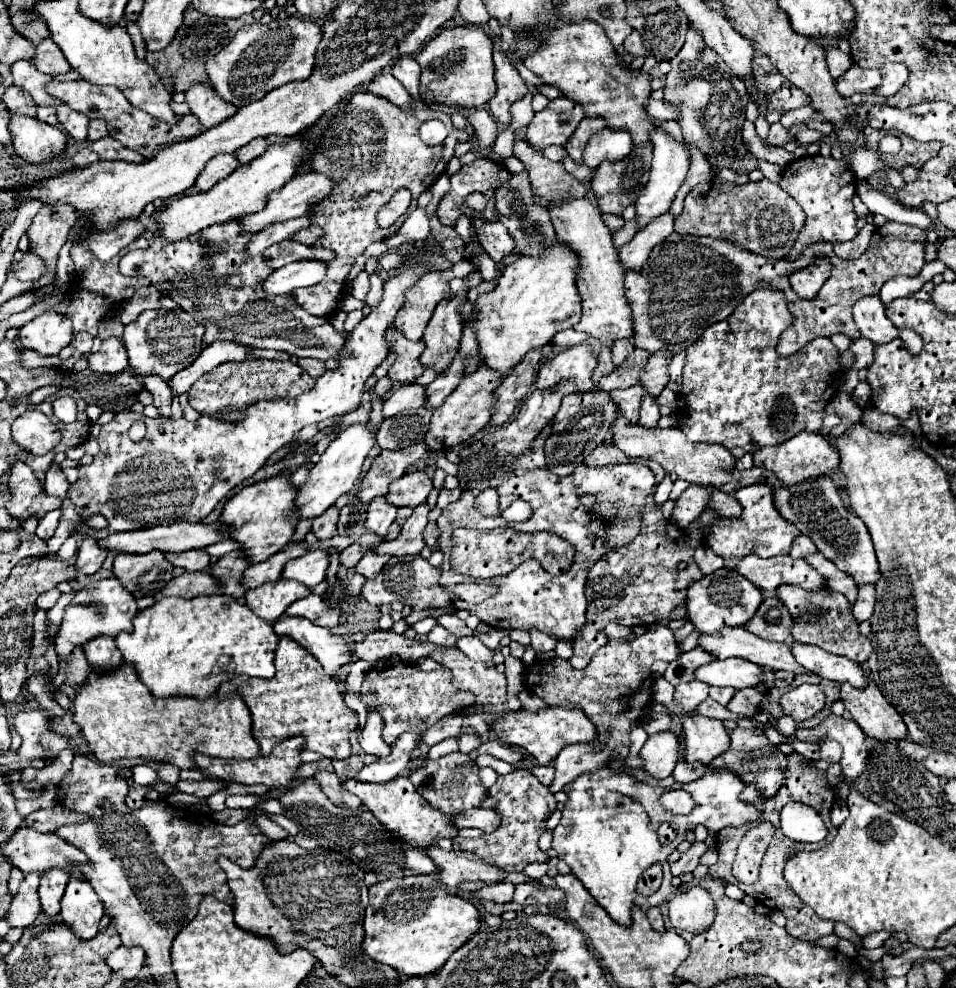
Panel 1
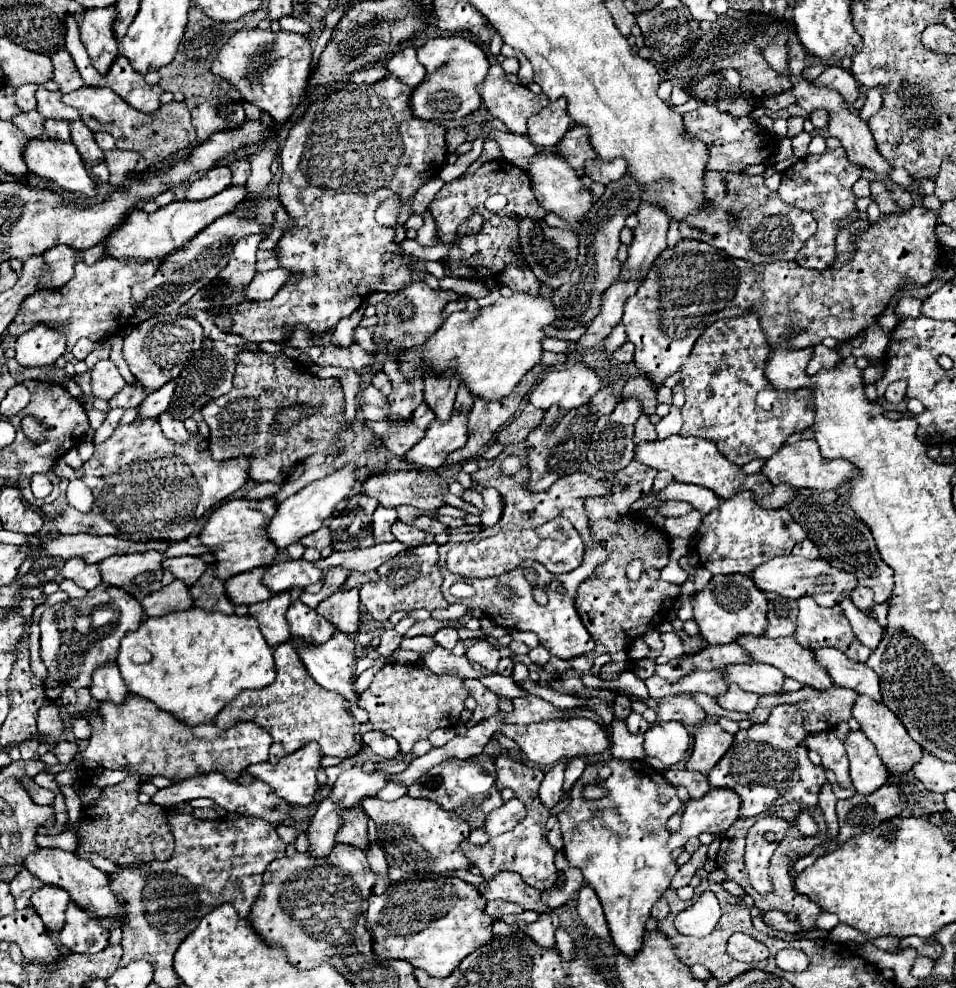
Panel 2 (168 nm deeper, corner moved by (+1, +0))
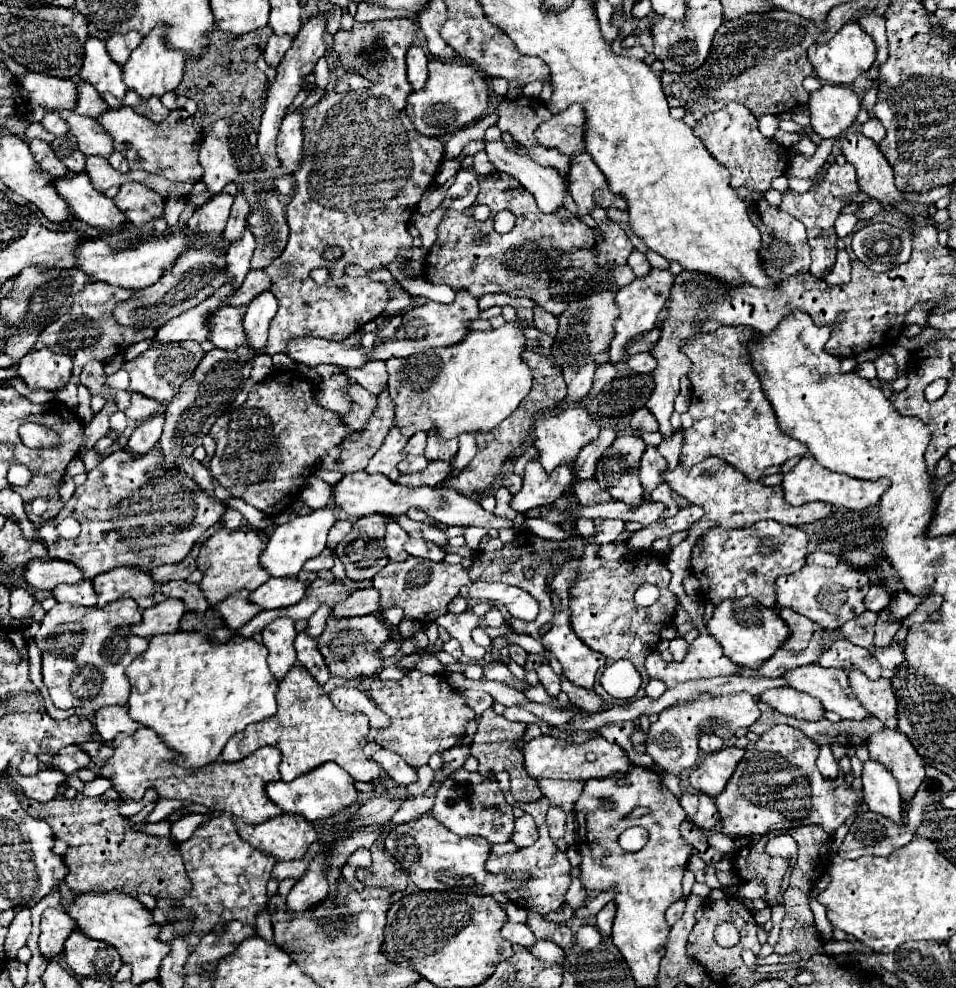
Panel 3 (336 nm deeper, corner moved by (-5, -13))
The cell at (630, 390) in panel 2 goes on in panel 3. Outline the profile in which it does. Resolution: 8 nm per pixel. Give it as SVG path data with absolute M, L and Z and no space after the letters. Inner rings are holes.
M638 408L632 416L630 416L630 426L634 430L648 430L648 432L656 432L658 430L658 422L654 418L654 414L648 408Z

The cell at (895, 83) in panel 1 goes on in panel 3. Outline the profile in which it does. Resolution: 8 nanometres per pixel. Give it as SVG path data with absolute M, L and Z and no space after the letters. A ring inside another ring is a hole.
M870 118L864 126L862 126L862 134L868 136L870 140L874 140L876 144L886 136L886 128L882 126L882 122L878 122L878 118Z

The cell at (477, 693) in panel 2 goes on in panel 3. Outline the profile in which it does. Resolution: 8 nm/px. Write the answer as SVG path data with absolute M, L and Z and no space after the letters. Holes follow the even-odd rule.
M488 708L480 716L478 732L474 734L474 740L472 740L470 750L472 750L472 756L478 760L478 772L482 776L490 778L490 776L494 776L500 770L506 770L510 774L510 780L512 780L510 792L514 794L514 798L518 802L532 802L532 800L538 800L542 796L542 792L538 790L536 780L526 774L526 768L522 764L524 762L524 756L522 756L520 748L514 746L514 742L522 738L524 730L526 730L526 724L522 724L522 722L510 722L504 716L496 714L494 708Z

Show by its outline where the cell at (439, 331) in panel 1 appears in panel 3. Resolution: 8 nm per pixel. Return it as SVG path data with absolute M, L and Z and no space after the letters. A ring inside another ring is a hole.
M430 430L428 432L428 448L424 452L424 456L428 460L452 460L458 452L458 440L448 440L442 442L442 438L438 438L438 430Z

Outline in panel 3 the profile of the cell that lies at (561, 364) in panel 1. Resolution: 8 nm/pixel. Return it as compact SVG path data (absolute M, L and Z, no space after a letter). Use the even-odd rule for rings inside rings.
M566 408L558 414L552 414L552 412L540 414L540 418L536 420L536 426L534 426L534 438L536 438L534 444L538 448L538 456L540 456L544 470L552 472L562 462L574 462L578 452L588 442L592 442L598 436L598 432L600 432L598 418L592 416L586 408Z

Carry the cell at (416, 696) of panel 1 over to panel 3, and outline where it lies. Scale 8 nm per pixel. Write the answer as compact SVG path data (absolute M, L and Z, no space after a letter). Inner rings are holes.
M412 670L402 680L372 680L370 698L376 706L390 718L390 726L378 730L376 742L382 748L388 748L400 754L410 766L418 768L428 762L434 752L444 752L456 746L464 734L466 724L474 720L474 710L464 702L458 690L452 690L444 676L440 674L422 674Z

